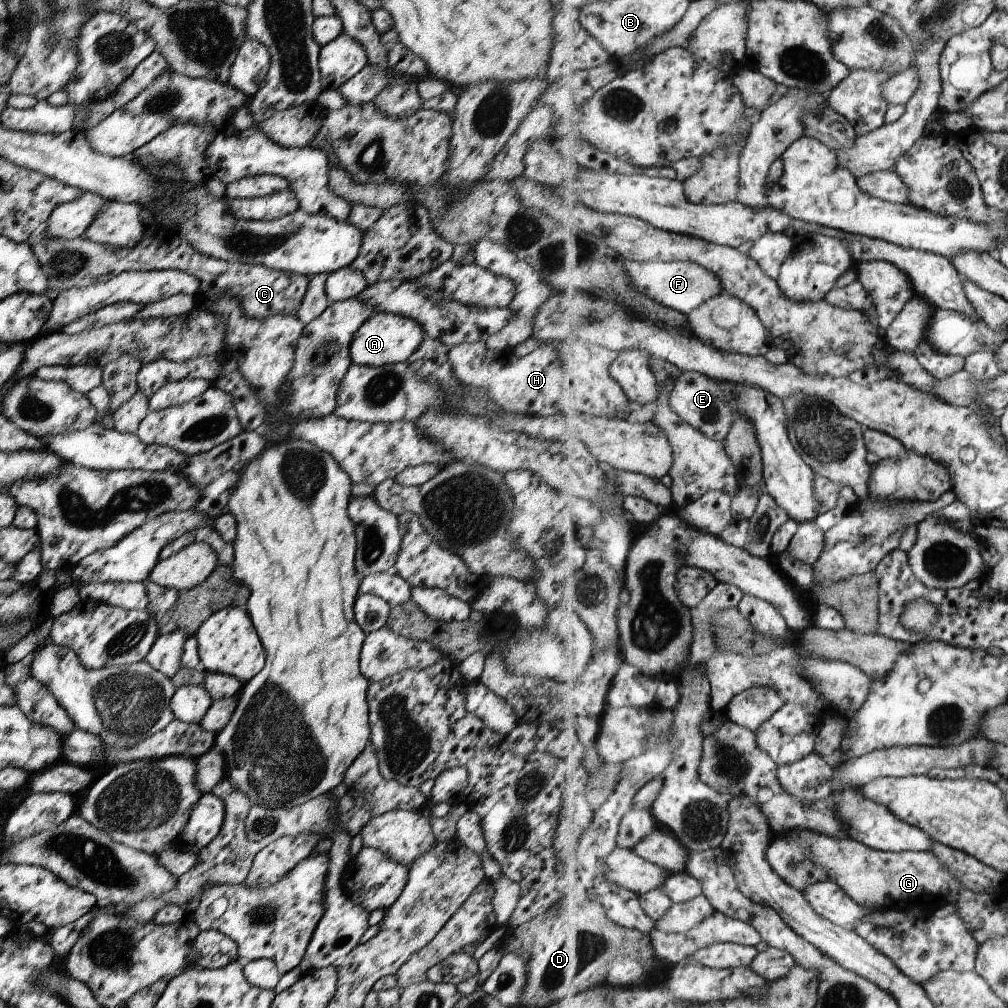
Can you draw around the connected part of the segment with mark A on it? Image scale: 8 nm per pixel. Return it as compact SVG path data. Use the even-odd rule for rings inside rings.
M373 313L373 316L367 318L357 328L357 332L349 342L349 359L354 364L369 367L406 362L425 336L421 326L411 318L394 313Z

